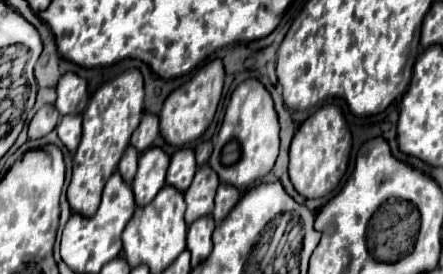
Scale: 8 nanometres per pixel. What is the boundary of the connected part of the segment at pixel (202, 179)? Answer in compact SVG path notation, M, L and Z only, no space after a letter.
M203 165L197 169L191 189L187 189L187 193L185 193L185 203L187 203L185 221L187 221L187 225L191 225L191 221L211 213L217 185L219 185L219 177L209 165Z

